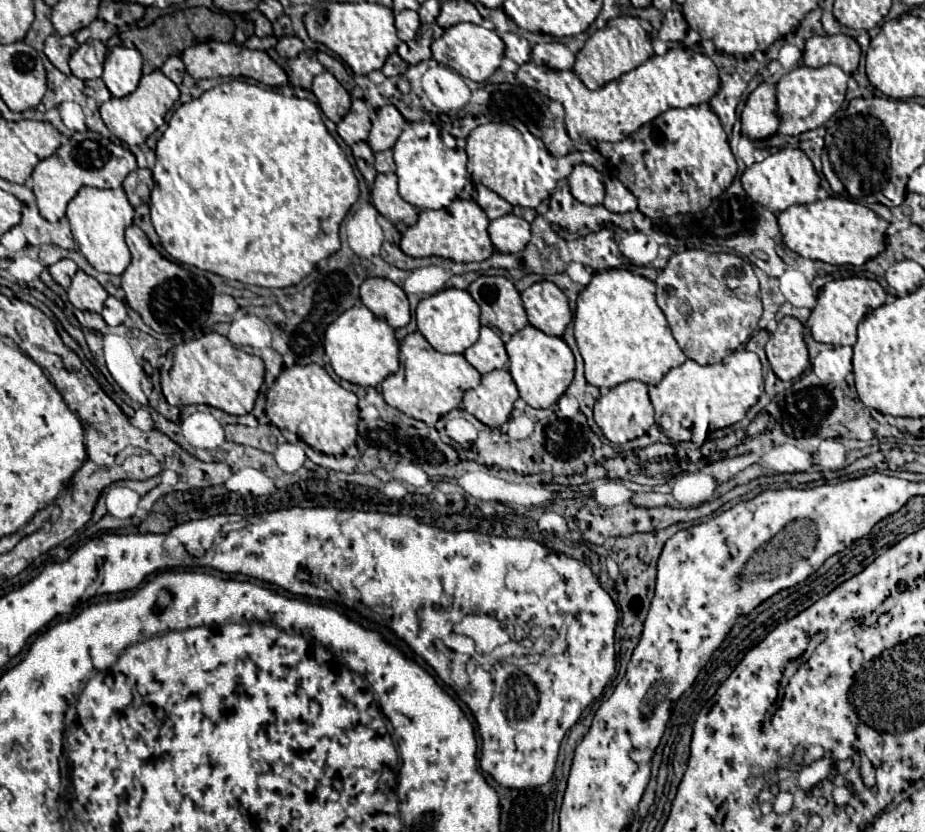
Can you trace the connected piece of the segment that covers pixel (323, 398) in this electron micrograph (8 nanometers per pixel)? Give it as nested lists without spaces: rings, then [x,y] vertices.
[[[320,365],[286,367],[274,385],[266,391],[266,415],[278,429],[296,433],[306,445],[326,455],[340,455],[356,441],[358,399],[352,391],[340,387]]]

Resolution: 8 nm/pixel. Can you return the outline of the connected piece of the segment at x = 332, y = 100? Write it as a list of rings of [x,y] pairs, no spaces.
[[[330,71],[314,77],[312,93],[318,99],[322,113],[334,123],[338,123],[350,109],[350,93],[338,83],[338,79]]]

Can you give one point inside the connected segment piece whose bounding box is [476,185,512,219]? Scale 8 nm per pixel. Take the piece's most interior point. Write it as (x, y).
(494, 206)

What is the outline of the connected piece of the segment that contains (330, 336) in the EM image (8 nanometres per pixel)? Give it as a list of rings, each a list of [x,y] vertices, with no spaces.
[[[360,301],[328,325],[324,349],[336,375],[354,385],[376,387],[398,369],[398,341],[394,329],[386,321],[374,317],[374,313]]]

